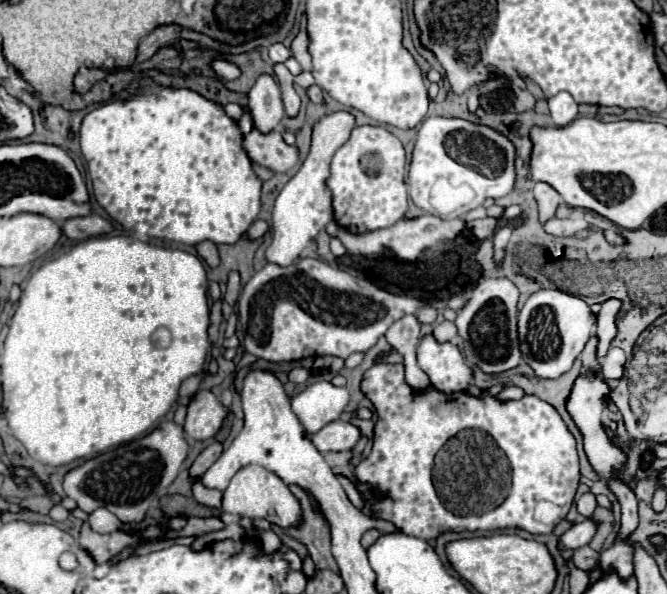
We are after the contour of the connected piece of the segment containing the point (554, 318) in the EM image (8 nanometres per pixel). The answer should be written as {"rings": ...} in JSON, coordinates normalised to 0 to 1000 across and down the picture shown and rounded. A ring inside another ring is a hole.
{"rings":[[[810,487],[798,493],[777,530],[780,591],[786,611],[792,611],[807,635],[834,638],[861,614],[864,601],[891,561],[891,547],[894,534],[870,500],[837,487]]]}

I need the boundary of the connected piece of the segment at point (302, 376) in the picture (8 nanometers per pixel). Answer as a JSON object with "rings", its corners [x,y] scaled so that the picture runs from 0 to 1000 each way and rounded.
{"rings":[[[441,618],[441,621],[432,628],[432,641],[447,645],[447,648],[459,645],[462,638],[465,638],[465,625],[462,625],[462,621],[456,621],[456,618]]]}

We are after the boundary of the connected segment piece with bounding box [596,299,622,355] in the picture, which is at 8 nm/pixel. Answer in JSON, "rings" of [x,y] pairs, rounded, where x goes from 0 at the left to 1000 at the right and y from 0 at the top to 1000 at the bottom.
{"rings":[[[912,503],[909,510],[903,510],[900,530],[897,530],[897,547],[894,547],[894,561],[897,561],[897,598],[906,598],[915,584],[915,571],[921,571],[921,557],[924,557],[924,534],[930,524],[933,510],[927,503]]]}

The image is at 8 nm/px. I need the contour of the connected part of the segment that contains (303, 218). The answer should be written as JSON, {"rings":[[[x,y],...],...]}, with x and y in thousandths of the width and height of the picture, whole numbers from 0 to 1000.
{"rings":[[[516,187],[489,194],[471,210],[468,247],[465,247],[459,271],[453,274],[447,291],[429,308],[429,315],[420,322],[420,328],[414,332],[414,342],[411,342],[408,409],[399,419],[399,436],[405,443],[432,449],[438,439],[447,436],[450,423],[462,412],[462,406],[468,406],[489,382],[492,372],[498,372],[495,318],[489,315],[489,301],[495,298],[495,271],[498,271],[504,251],[519,241],[528,217],[531,217],[531,197]]]}

